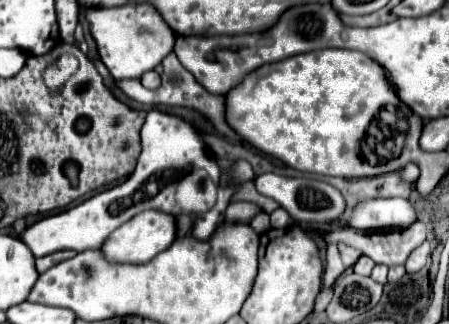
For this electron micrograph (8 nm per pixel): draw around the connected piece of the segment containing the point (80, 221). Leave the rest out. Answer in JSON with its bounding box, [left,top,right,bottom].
[19,109,219,257]

